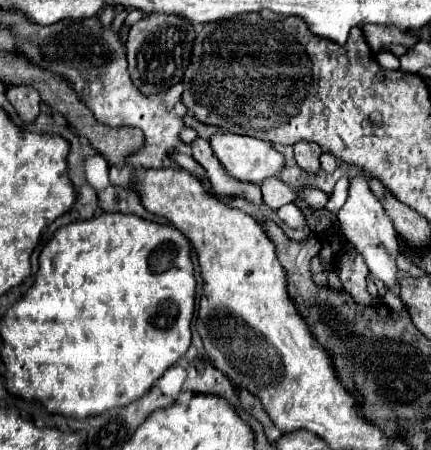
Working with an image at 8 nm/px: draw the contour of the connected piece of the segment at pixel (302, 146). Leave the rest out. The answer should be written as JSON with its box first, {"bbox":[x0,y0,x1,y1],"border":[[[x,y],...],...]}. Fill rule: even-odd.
{"bbox":[295,141,321,175],"border":[[[309,141],[295,143],[295,161],[301,171],[315,175],[319,171],[319,157],[321,157],[321,149],[317,143],[309,143]]]}

